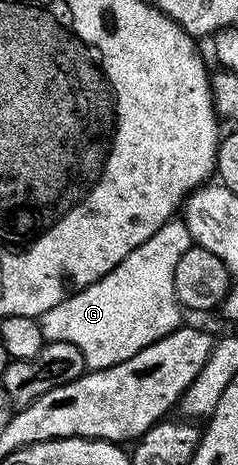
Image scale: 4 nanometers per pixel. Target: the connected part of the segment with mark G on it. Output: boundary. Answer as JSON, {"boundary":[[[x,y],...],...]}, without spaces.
{"boundary":[[[173,219],[158,227],[146,243],[134,247],[101,281],[69,292],[58,307],[50,307],[39,317],[45,342],[74,343],[89,370],[105,369],[126,363],[130,355],[138,355],[150,343],[181,328],[182,308],[175,297],[174,269],[193,245],[183,220]]]}

